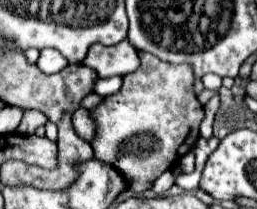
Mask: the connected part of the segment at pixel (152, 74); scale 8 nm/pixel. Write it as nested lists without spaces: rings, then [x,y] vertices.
[[[139,51],[139,57],[141,67],[123,77],[121,91],[105,97],[105,101],[91,111],[97,121],[97,133],[91,141],[95,157],[121,167],[119,171],[127,175],[129,189],[135,193],[147,191],[163,171],[195,147],[203,119],[203,107],[193,93],[195,77],[191,75],[191,67],[175,67],[143,51]]]

